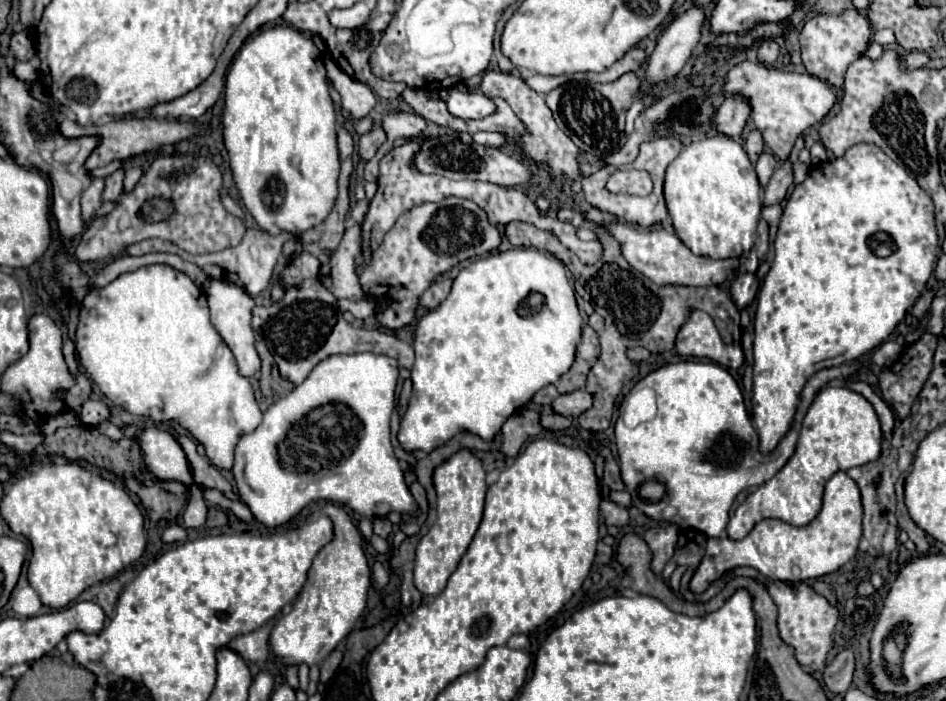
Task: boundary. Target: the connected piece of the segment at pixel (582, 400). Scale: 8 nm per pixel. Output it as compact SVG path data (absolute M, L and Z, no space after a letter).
M574 390L570 394L560 394L552 400L552 410L562 416L578 416L592 406L592 396L586 390Z

